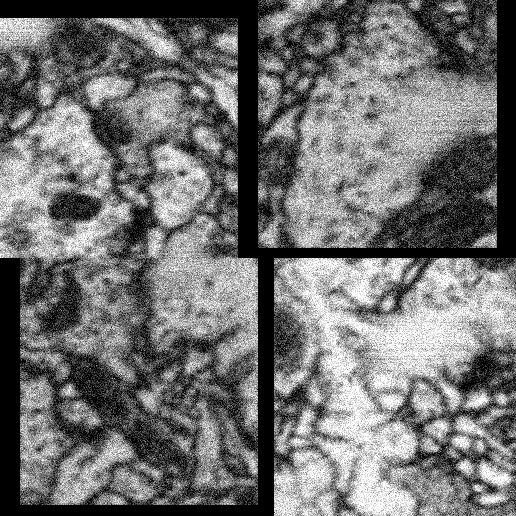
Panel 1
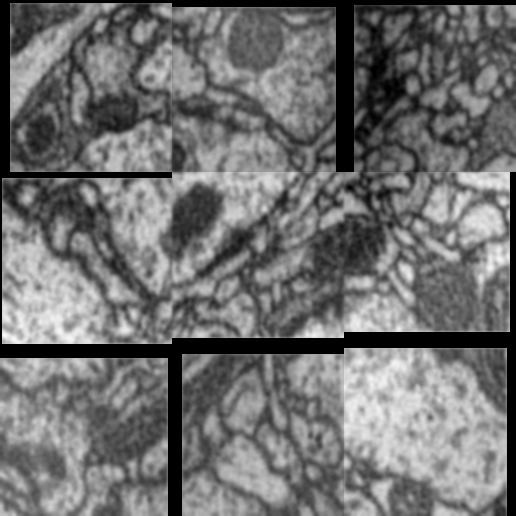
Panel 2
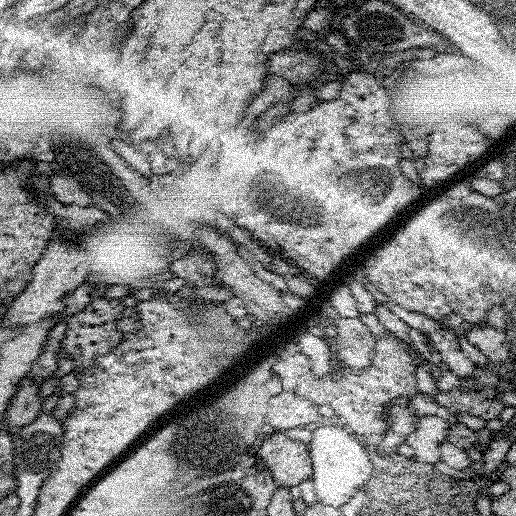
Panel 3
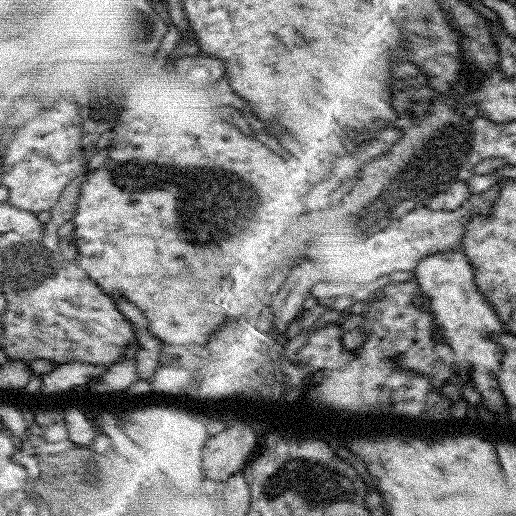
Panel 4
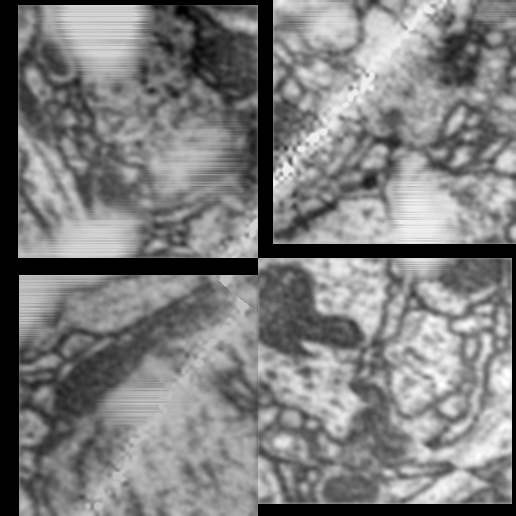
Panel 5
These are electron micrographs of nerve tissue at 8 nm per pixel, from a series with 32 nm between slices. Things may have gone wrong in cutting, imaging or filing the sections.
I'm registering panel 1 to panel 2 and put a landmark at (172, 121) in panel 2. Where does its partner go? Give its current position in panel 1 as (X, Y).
(124, 200)

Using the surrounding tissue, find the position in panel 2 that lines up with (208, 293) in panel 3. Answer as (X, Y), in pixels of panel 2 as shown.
(279, 307)

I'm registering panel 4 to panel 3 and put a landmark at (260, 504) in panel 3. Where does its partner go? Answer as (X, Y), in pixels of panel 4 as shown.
(257, 491)

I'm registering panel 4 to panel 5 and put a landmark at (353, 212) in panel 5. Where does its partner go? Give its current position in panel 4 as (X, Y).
(189, 326)

